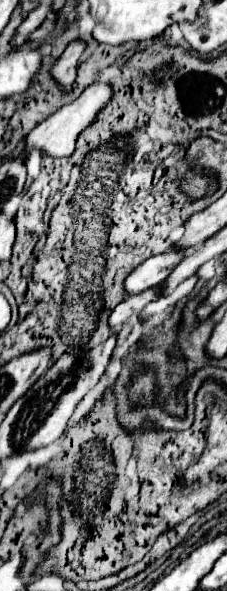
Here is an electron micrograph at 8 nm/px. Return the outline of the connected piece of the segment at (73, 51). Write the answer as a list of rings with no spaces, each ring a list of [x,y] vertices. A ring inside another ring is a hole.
[[[76,38],[76,40],[72,40],[72,42],[66,46],[64,54],[62,54],[60,60],[54,64],[52,76],[54,76],[62,86],[70,86],[70,84],[74,82],[76,70],[78,70],[78,62],[80,62],[80,56],[82,56],[84,50],[86,50],[86,42],[80,40],[80,38]]]

